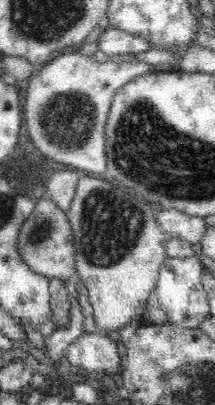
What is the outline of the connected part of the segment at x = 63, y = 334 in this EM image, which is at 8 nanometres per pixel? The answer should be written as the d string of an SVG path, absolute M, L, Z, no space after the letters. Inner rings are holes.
M71 298L70 321L64 327L58 327L46 338L46 356L56 363L84 331L84 315L78 298Z

